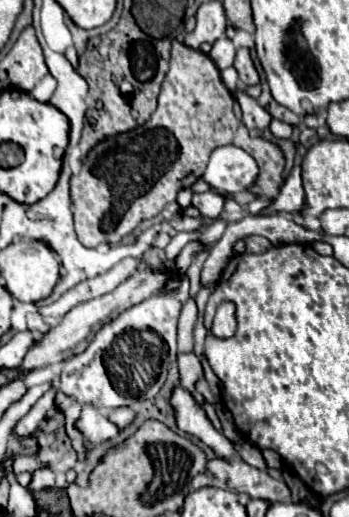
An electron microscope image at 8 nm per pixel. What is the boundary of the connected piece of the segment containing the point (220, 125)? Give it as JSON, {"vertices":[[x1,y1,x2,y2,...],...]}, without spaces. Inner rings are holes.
{"vertices":[[172,41,170,53,170,69,150,121,134,131,98,143,82,161,80,175,70,179,76,235,88,249,106,241,116,245,144,219,156,217,168,203,176,201,180,189,192,187,196,179,202,177,210,153,220,145,236,145,256,159,260,173,250,187,256,197,272,199,284,183,282,171,286,159,282,149,264,137,250,137,244,123,236,119,232,93,222,83,214,61,208,55,202,55,202,51,190,49,180,41],[172,137,180,149,174,163]]}

